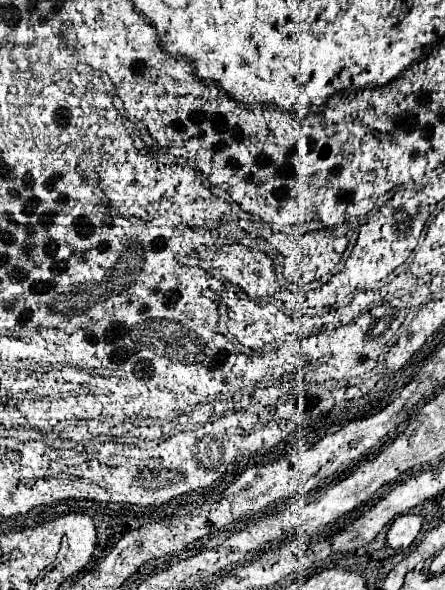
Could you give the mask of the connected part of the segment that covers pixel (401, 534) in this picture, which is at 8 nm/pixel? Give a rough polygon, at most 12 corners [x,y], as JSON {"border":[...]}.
{"border":[[396,516],[388,546],[408,548],[422,528],[420,516]]}

